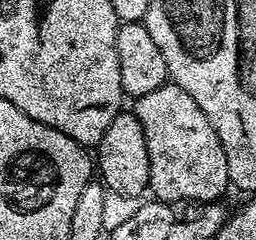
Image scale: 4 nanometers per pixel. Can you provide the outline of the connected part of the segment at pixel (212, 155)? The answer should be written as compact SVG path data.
M167 84L148 92L133 103L132 113L144 128L150 165L149 193L160 202L216 202L230 186L228 160L224 148L204 112L184 92L184 88Z

